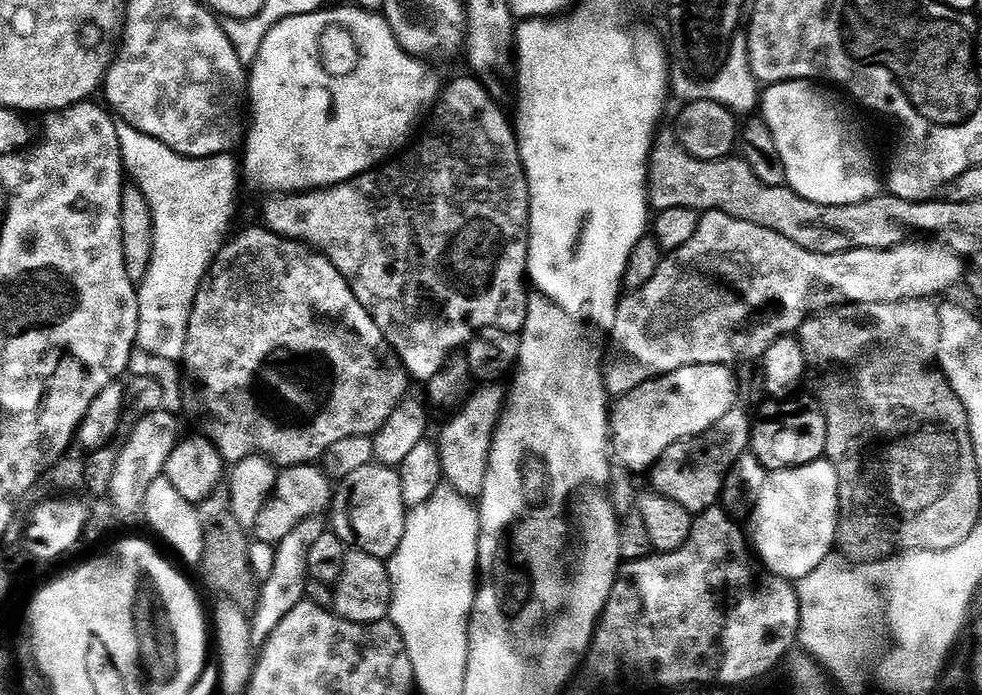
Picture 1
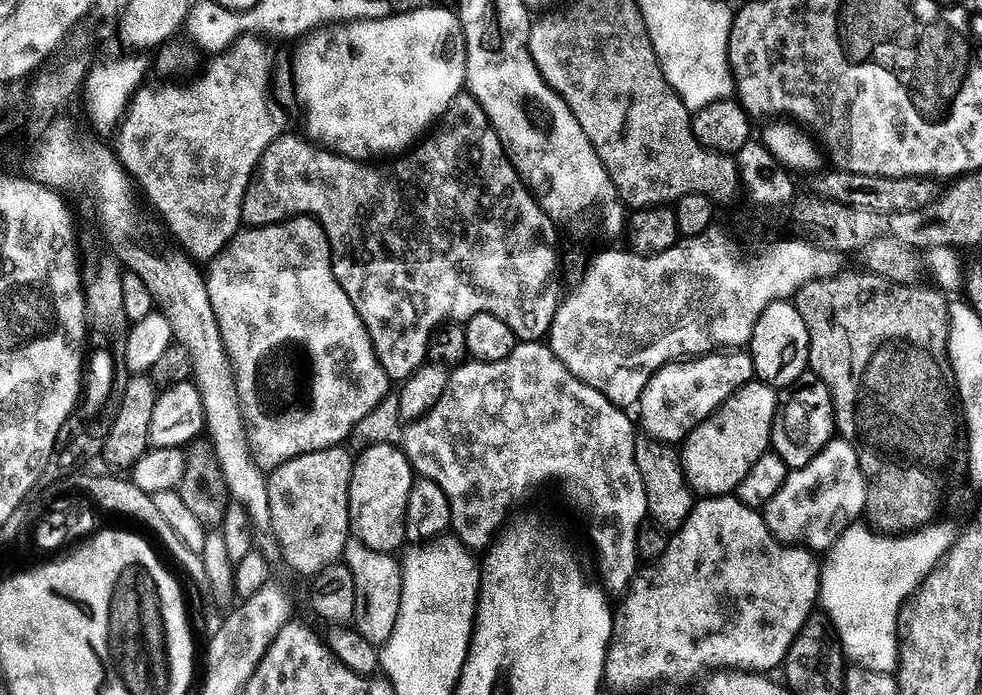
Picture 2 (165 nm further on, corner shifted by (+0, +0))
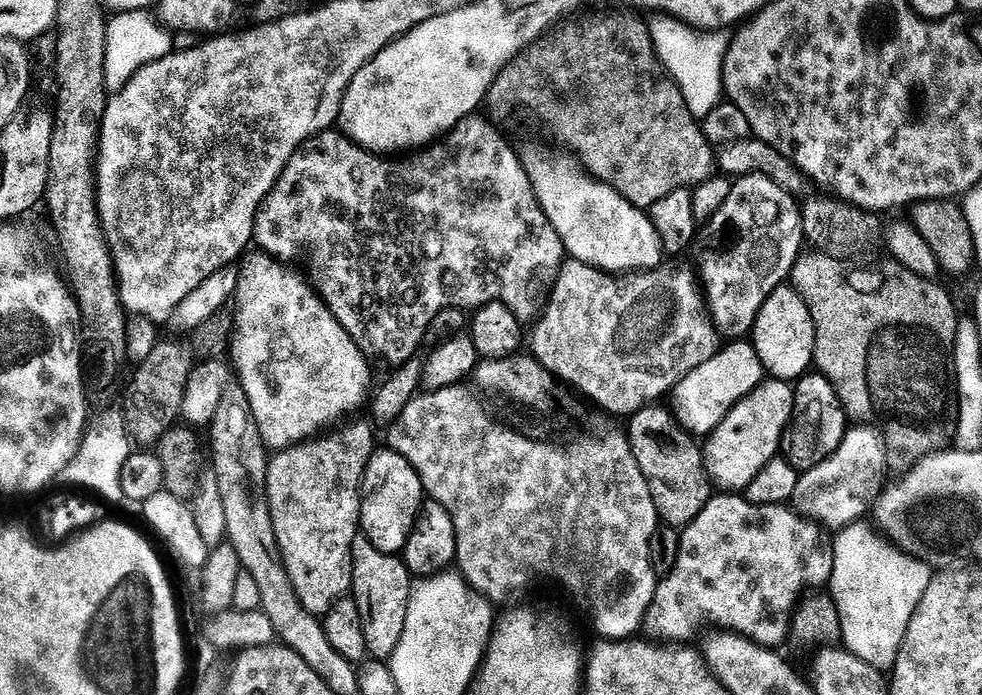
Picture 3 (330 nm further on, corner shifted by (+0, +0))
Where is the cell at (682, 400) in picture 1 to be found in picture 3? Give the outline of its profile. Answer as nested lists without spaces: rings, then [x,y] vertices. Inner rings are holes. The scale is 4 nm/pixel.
[[[728,342],[721,352],[703,359],[689,373],[679,377],[676,401],[670,404],[674,419],[685,432],[697,438],[707,437],[719,426],[729,410],[748,393],[759,388],[765,379],[764,363],[758,358],[756,347],[750,342]]]

